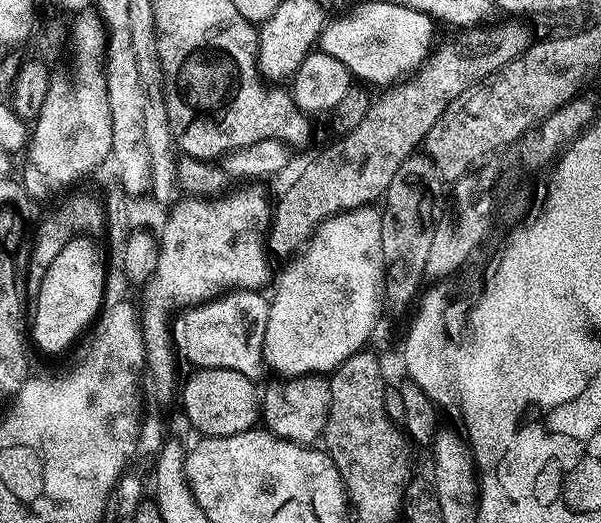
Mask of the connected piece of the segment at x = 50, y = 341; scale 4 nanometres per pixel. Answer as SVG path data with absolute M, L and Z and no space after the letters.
M76 237L59 250L55 261L43 277L39 289L37 312L31 319L31 339L41 351L57 355L65 351L98 318L102 310L101 298L105 295L105 263L101 251L92 238Z

